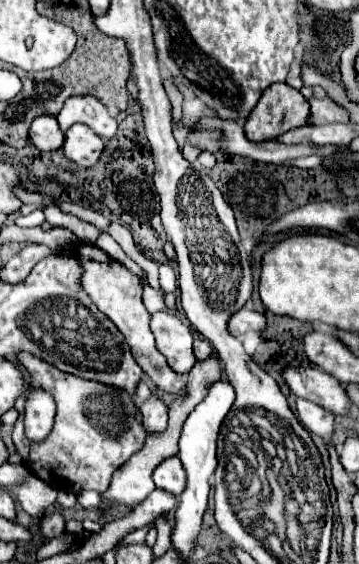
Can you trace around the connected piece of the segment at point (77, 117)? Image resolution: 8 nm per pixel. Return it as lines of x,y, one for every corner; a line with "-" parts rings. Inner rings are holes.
94,95
68,97
56,119
64,131
68,131
68,127
74,123
86,123
100,137
112,137
118,127
118,121

